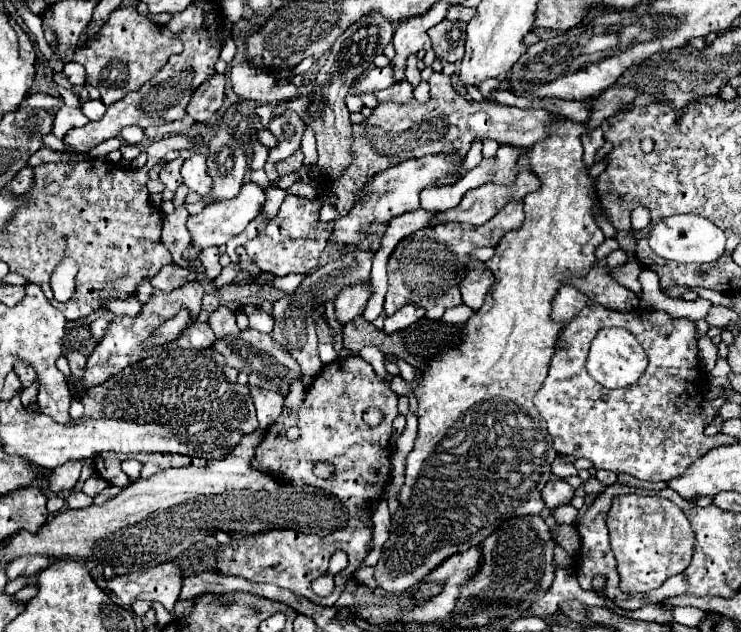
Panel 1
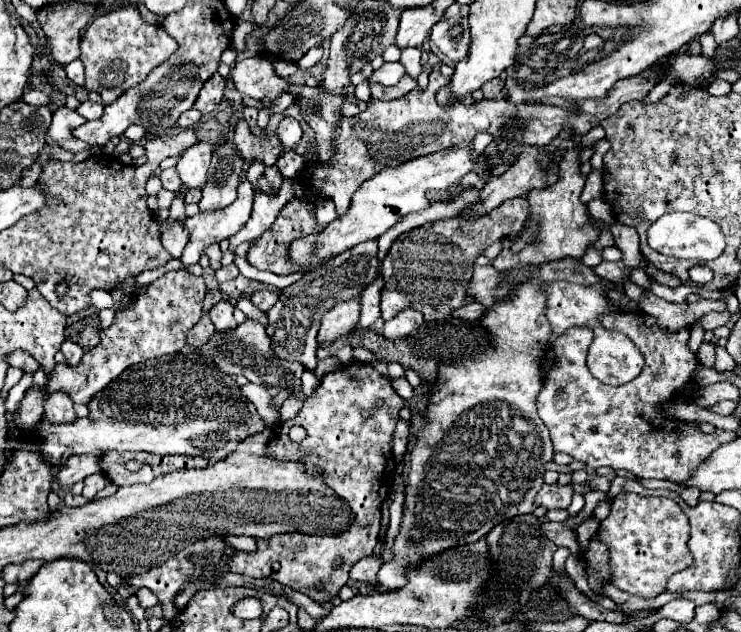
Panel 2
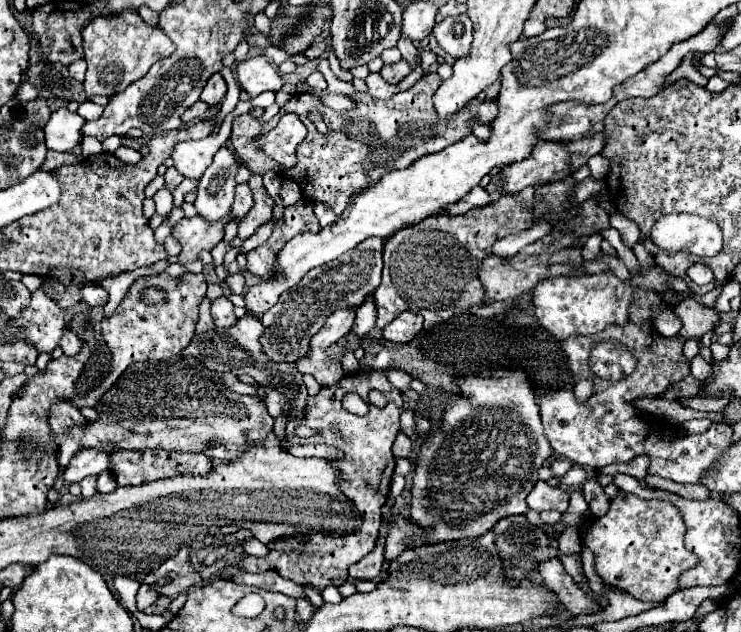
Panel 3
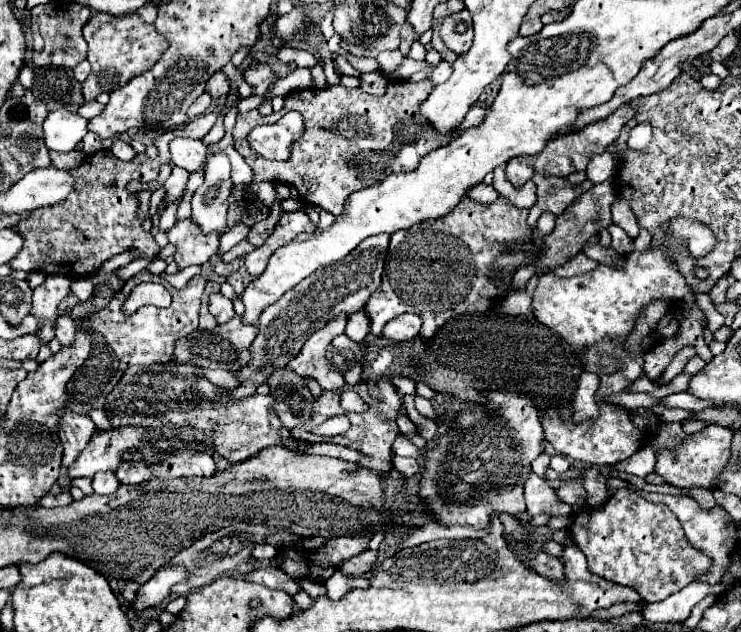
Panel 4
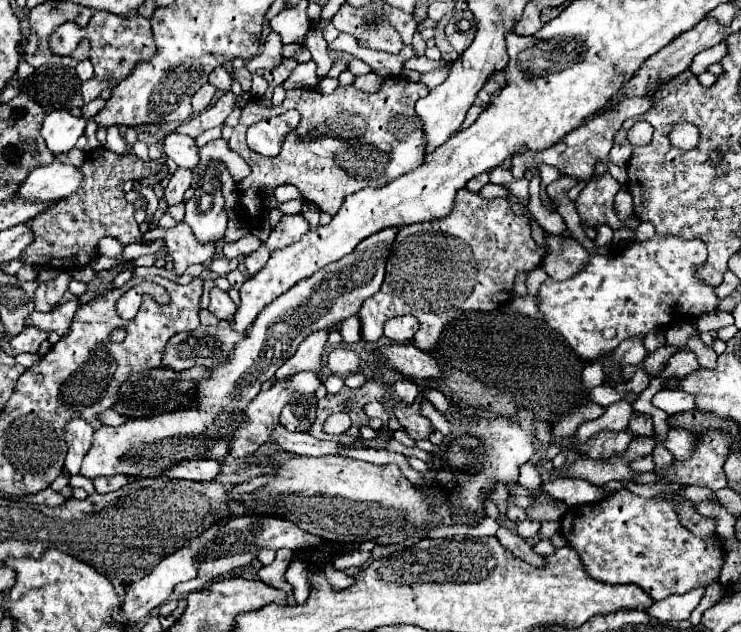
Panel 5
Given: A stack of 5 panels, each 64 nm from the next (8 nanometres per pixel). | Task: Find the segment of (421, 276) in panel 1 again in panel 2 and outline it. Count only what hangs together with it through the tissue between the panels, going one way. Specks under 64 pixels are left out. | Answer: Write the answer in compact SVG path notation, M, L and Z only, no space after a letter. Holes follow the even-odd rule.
M514 198L506 200L500 208L478 220L448 218L432 222L412 232L402 234L384 258L384 290L382 290L382 318L390 320L404 308L414 308L424 314L426 322L438 322L450 316L452 310L472 302L466 294L468 280L472 278L472 264L488 244L508 236L518 234L528 220L528 200Z

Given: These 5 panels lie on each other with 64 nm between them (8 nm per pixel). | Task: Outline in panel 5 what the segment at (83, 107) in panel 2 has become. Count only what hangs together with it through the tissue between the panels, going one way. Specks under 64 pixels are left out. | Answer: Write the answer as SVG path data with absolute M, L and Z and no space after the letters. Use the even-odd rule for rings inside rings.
M96 98L96 100L92 100L90 104L84 104L84 106L82 106L82 116L84 116L84 118L94 118L94 116L104 108L104 104L106 104L106 102L104 102L102 98Z

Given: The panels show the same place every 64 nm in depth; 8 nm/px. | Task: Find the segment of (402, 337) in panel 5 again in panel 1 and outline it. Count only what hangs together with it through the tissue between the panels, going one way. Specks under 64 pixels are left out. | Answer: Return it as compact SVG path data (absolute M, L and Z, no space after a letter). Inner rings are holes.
M412 304L402 306L392 316L386 316L386 320L384 320L384 332L388 334L388 332L398 332L402 328L408 328L410 324L418 322L422 316L424 316L424 308L412 306Z

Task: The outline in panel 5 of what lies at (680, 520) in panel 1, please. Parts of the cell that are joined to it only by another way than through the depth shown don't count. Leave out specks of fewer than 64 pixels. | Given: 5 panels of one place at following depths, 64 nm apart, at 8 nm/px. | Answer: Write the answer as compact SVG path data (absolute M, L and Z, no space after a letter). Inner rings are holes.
M622 488L600 502L568 508L562 518L562 530L568 544L582 556L586 572L608 584L636 584L650 594L652 600L664 600L672 594L684 594L696 586L708 586L714 582L722 568L722 550L690 534L682 524L674 508L666 500L640 498Z

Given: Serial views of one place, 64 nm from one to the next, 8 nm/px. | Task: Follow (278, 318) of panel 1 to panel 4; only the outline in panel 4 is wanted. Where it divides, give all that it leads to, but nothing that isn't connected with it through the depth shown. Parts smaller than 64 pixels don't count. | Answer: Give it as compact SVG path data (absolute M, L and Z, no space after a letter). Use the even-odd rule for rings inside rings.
M384 234L364 240L364 244L360 244L360 248L352 252L352 256L338 260L336 264L332 264L332 268L320 268L320 272L312 272L312 276L304 278L296 288L288 290L276 304L268 306L262 312L258 320L260 332L252 344L252 364L236 372L240 388L232 390L234 398L256 394L256 388L272 374L272 370L286 366L294 356L298 356L308 336L320 330L330 318L340 312L354 314L364 308L372 292L376 292L376 288L380 286L388 240L390 236Z

